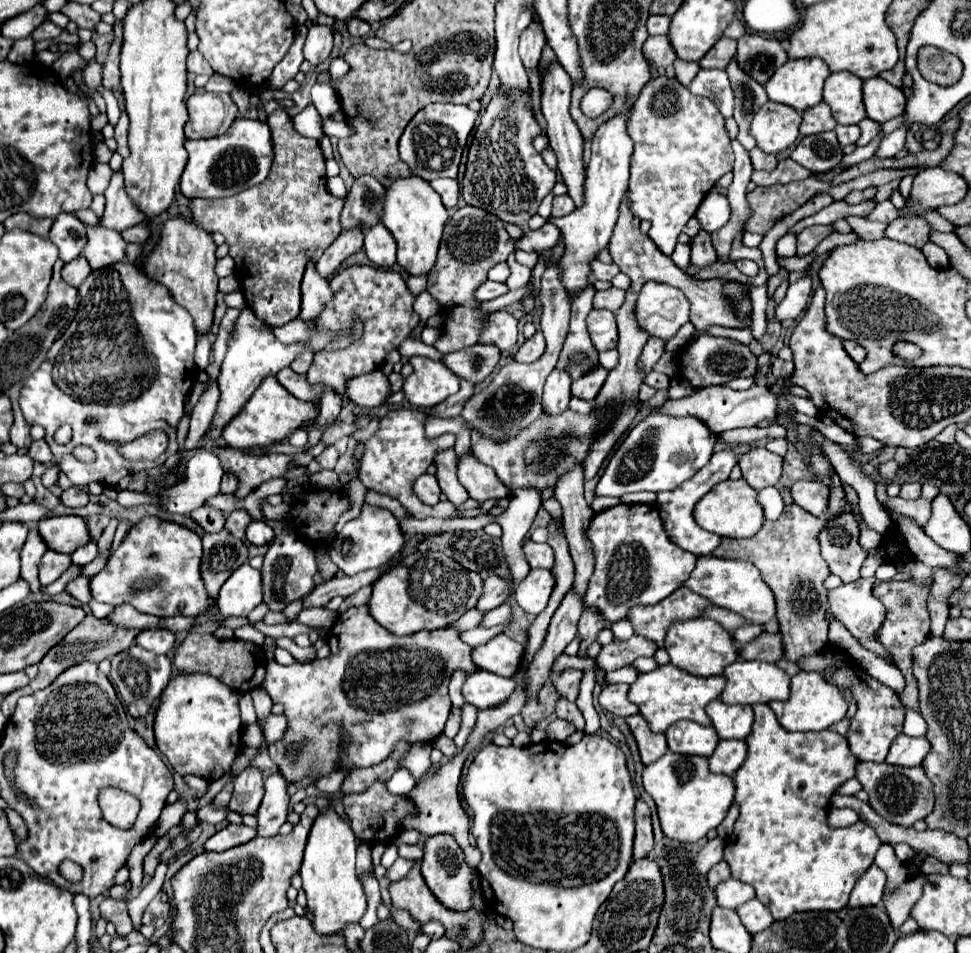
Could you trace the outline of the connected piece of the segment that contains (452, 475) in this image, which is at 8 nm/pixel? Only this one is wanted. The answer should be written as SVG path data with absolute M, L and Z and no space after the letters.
M445 450L439 456L435 456L437 464L437 480L443 490L443 494L453 502L455 506L461 506L463 502L469 500L467 490L459 484L457 480L457 454L455 450Z

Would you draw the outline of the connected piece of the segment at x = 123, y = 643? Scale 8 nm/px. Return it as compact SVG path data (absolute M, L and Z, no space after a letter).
M89 614L77 628L73 628L55 648L51 648L43 656L43 660L39 662L39 674L37 674L37 678L31 680L29 686L25 686L21 690L16 690L5 697L1 704L1 712L7 718L10 718L15 711L16 703L20 697L31 695L31 692L37 692L37 690L47 688L61 672L65 672L67 668L71 668L71 666L75 666L75 664L79 664L83 660L101 662L105 658L111 658L111 656L123 652L125 648L129 648L129 646L135 644L135 638L137 638L139 632L141 630L137 630L137 628L119 628L117 624L111 624L107 618L95 618L93 614Z

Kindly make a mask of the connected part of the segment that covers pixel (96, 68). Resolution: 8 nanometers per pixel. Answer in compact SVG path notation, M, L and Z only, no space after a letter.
M95 60L89 62L89 66L83 71L83 81L89 88L88 91L85 91L87 97L91 97L90 90L97 90L101 86L103 80L103 68L101 64L97 64Z

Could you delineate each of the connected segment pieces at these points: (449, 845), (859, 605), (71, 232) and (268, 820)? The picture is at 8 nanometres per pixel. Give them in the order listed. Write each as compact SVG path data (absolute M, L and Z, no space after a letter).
M439 834L439 836L429 836L423 844L425 856L423 856L423 864L421 864L421 872L423 878L429 886L429 890L435 894L435 898L451 908L451 910L469 910L469 908L477 908L477 910L485 910L485 902L483 902L483 894L481 890L473 888L473 880L475 880L475 870L465 862L465 852L459 848L457 840L453 836L447 834Z
M859 578L857 582L851 584L843 584L835 590L829 590L829 610L831 614L845 624L845 628L859 640L859 644L871 652L875 652L879 658L883 658L889 664L895 664L891 660L891 656L887 656L887 650L883 648L883 644L879 644L877 638L877 630L881 628L883 620L885 620L885 608L883 604L873 596L873 584L875 578Z
M59 214L49 232L51 242L59 248L59 258L71 262L87 246L87 226L73 214Z
M271 774L265 780L265 796L257 810L257 836L275 836L285 824L287 808L287 780L281 774Z

